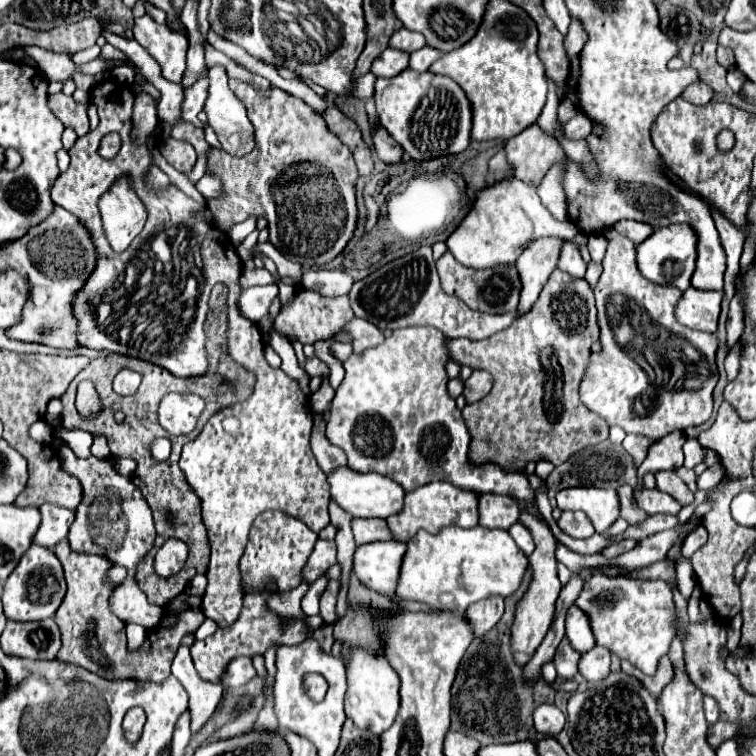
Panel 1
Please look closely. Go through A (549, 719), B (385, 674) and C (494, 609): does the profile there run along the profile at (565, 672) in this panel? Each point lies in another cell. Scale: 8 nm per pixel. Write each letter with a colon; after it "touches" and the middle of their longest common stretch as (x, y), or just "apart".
A: apart
B: apart
C: apart

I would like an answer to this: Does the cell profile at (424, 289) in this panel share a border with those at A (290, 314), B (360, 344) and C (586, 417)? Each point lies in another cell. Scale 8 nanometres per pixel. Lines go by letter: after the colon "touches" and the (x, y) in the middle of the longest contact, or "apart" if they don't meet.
A: touches (351, 305)
B: touches (369, 322)
C: touches (488, 336)

